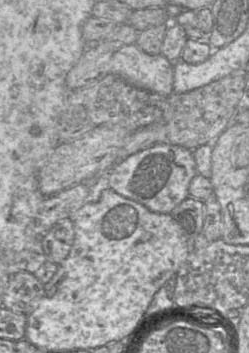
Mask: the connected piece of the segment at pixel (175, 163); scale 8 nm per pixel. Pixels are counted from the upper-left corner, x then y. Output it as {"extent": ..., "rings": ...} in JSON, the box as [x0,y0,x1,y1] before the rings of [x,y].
{"extent":[109,143,197,213],"rings":[[[157,143],[118,161],[109,173],[109,188],[136,201],[152,212],[168,213],[189,197],[188,187],[197,175],[193,151],[177,145]]]}

